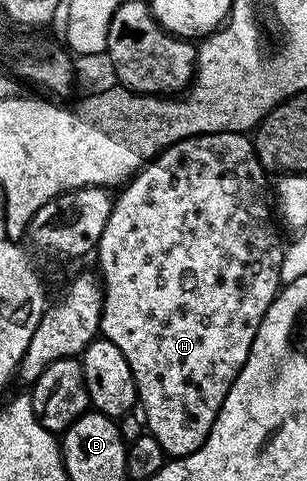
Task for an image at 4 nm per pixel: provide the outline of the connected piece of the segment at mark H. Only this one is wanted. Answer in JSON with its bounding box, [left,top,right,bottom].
[96,132,284,457]

